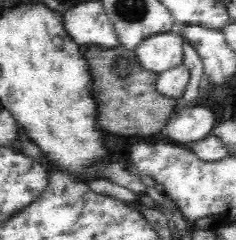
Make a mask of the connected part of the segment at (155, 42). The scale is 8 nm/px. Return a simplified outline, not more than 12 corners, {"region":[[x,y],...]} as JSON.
{"region":[[176,31],[141,40],[133,50],[146,71],[159,75],[183,64]]}

